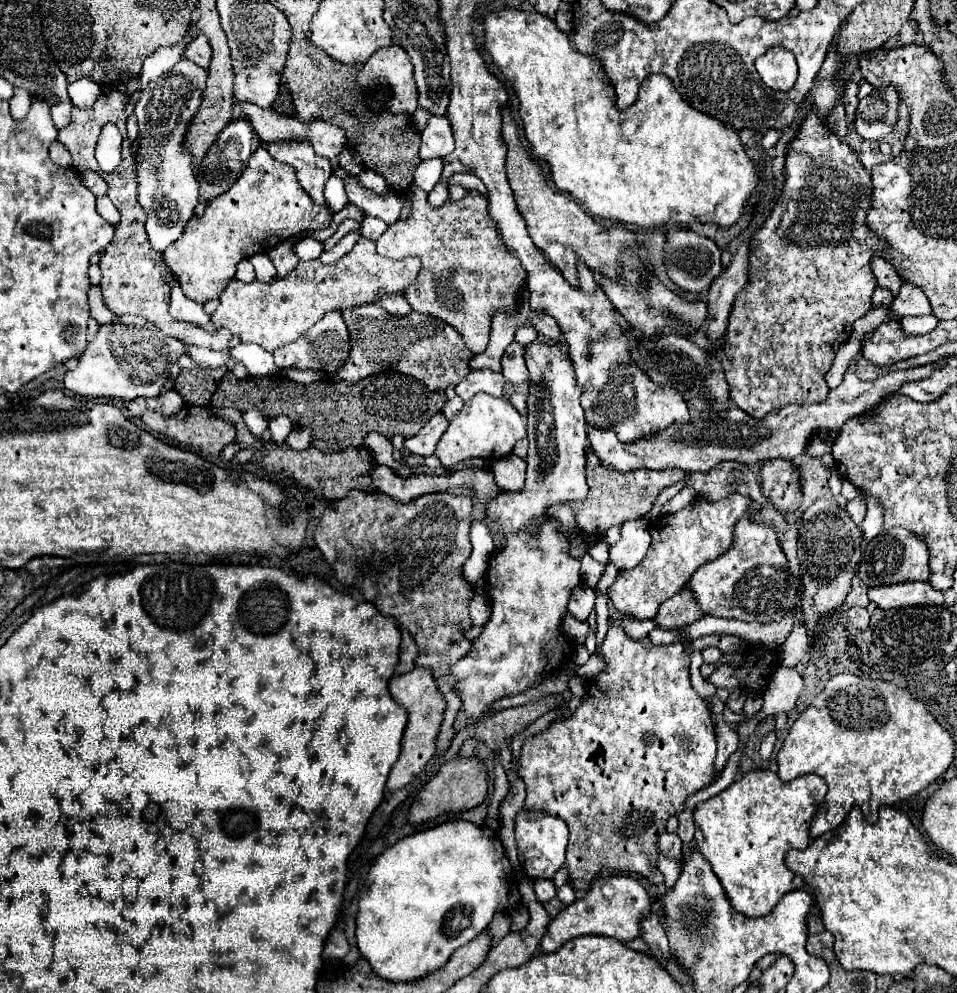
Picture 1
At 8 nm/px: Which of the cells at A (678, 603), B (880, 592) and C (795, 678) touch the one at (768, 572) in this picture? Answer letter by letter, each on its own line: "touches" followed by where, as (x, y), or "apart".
A: touches (695, 599)
B: apart
C: apart

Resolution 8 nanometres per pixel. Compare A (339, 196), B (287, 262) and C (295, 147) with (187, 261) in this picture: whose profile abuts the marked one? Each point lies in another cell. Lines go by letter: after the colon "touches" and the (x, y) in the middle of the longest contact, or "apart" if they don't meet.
A: touches (329, 208)
B: touches (279, 243)
C: touches (295, 174)

